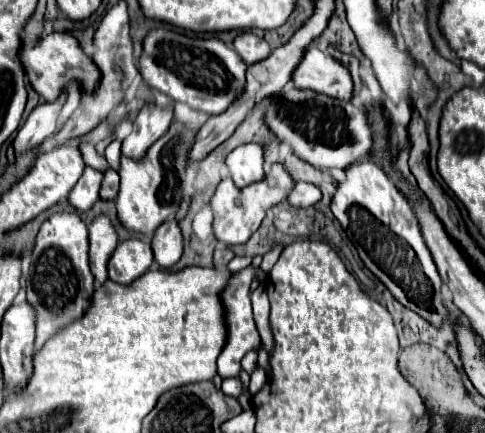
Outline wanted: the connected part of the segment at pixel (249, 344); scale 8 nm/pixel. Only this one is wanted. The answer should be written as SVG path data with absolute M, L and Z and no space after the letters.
M248 266L246 270L236 272L232 282L228 284L228 288L222 294L222 300L224 300L224 306L226 306L226 324L228 324L228 342L226 342L226 346L224 346L224 350L218 358L218 374L220 374L222 380L238 378L240 370L242 370L240 360L244 358L244 354L250 352L250 350L258 352L260 346L262 346L256 324L254 324L254 318L252 318L252 306L250 306L250 284L252 284L254 276L264 278L260 268L252 268L252 266Z

